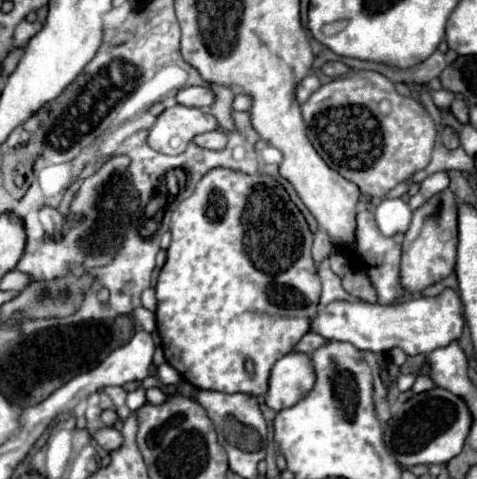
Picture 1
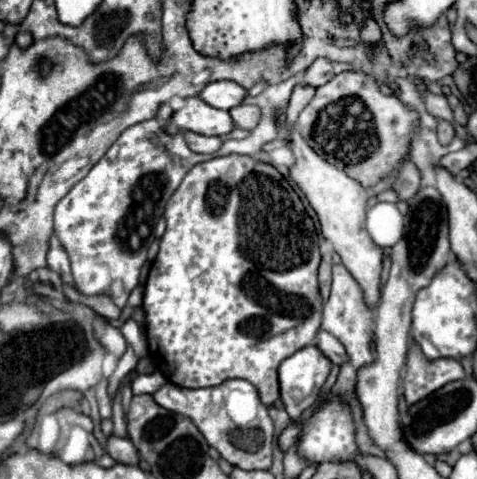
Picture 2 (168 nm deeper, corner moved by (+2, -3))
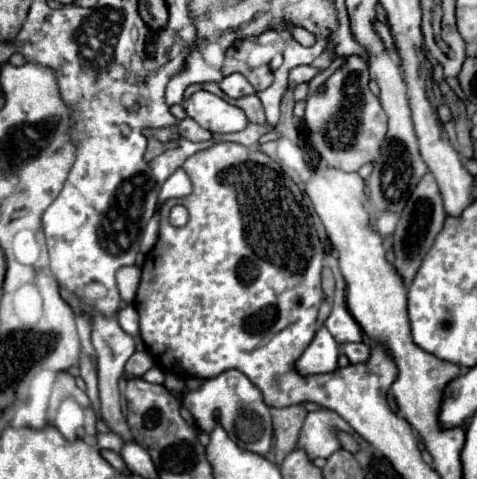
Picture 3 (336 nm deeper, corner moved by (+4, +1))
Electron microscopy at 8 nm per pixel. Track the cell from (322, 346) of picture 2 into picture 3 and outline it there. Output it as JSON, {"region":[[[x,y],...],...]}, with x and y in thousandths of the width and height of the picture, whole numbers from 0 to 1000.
{"region":[[[753,712],[753,716],[727,716],[719,724],[719,733],[723,733],[723,741],[732,745],[736,758],[765,758],[778,745],[778,720],[761,716],[761,712]]]}

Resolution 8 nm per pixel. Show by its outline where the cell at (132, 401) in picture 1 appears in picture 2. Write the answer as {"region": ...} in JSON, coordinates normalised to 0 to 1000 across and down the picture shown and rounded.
{"region":[[[321,779],[321,783],[296,783],[296,787],[287,787],[275,800],[275,808],[279,808],[283,825],[300,825],[300,820],[329,816],[342,800],[346,800],[346,787],[338,779]]]}

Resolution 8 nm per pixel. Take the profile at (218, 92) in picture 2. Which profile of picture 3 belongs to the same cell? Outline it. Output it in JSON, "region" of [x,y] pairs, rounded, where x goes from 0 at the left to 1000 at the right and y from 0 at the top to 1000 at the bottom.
{"region":[[[488,152],[488,157],[468,161],[468,169],[459,173],[459,182],[484,207],[501,207],[501,203],[514,203],[514,198],[530,198],[535,194],[530,177],[505,152]]]}

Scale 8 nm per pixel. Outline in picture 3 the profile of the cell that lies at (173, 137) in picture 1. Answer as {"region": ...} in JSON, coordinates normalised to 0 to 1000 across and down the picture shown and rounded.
{"region":[[[426,186],[392,207],[388,232],[400,248],[409,248],[426,269],[442,278],[509,273],[522,257],[505,223]]]}

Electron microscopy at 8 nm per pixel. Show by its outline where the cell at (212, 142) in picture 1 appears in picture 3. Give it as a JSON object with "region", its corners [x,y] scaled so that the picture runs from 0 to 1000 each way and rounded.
{"region":[[[388,244],[384,253],[375,253],[371,269],[375,269],[375,282],[396,294],[438,294],[442,290],[442,278],[434,269],[417,265],[400,244]]]}

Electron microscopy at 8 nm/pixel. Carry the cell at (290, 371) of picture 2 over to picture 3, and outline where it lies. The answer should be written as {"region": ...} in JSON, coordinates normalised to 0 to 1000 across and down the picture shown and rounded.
{"region":[[[673,683],[652,720],[635,733],[627,754],[618,758],[618,766],[631,783],[690,779],[706,770],[706,749],[711,749],[711,720],[698,708],[698,699],[681,683]]]}

